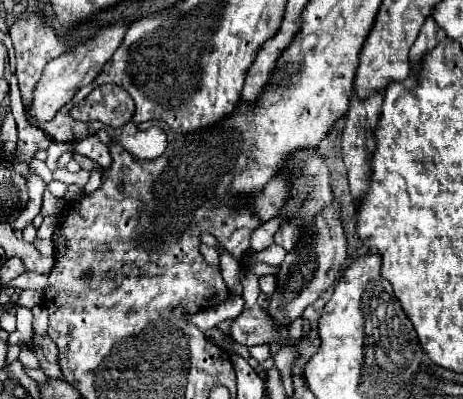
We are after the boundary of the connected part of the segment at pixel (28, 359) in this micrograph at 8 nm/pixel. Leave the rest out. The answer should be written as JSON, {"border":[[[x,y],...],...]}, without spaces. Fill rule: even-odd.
{"border":[[[20,346],[20,354],[18,360],[22,363],[24,367],[30,368],[40,368],[38,359],[34,352],[30,348],[25,346]]]}

